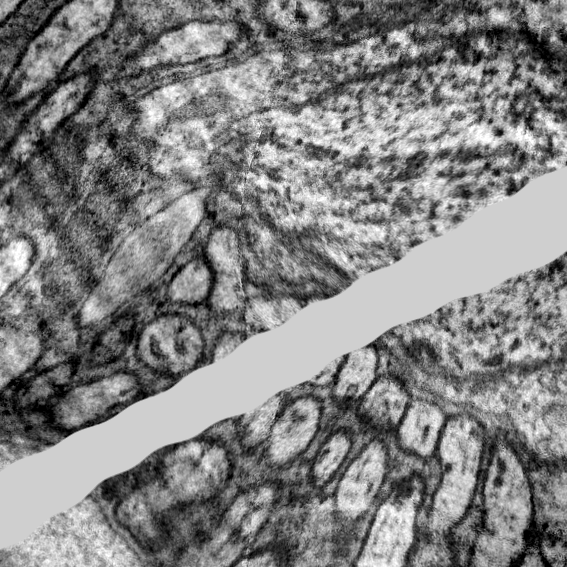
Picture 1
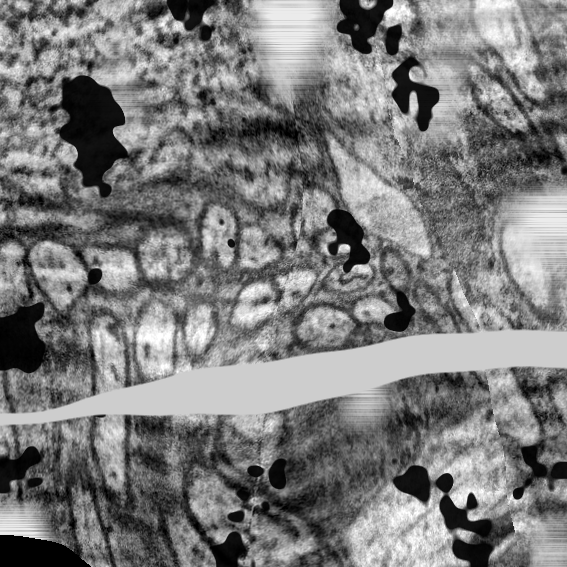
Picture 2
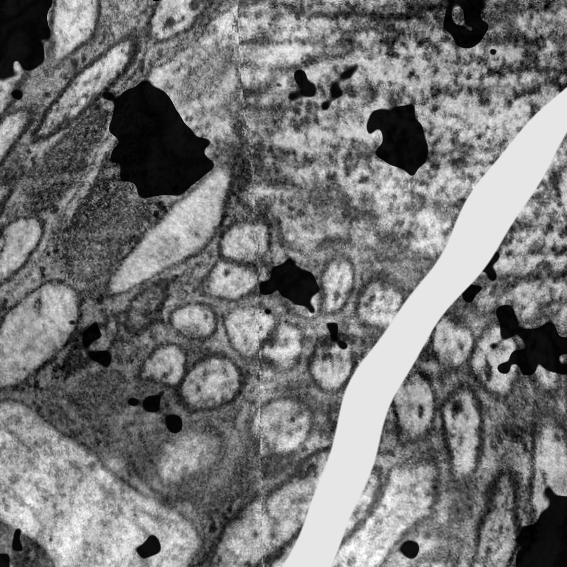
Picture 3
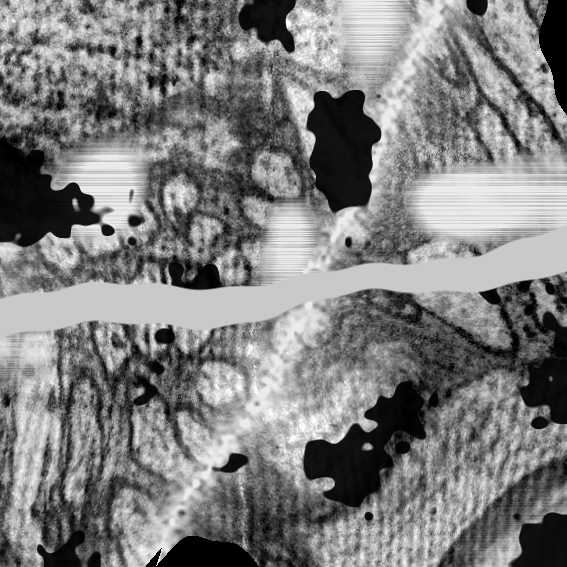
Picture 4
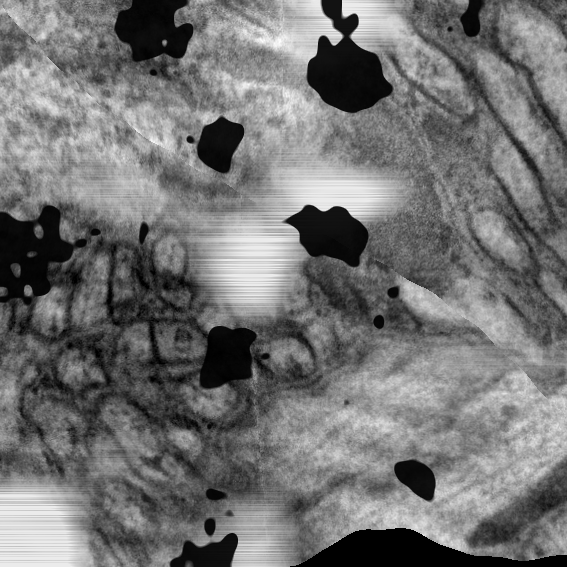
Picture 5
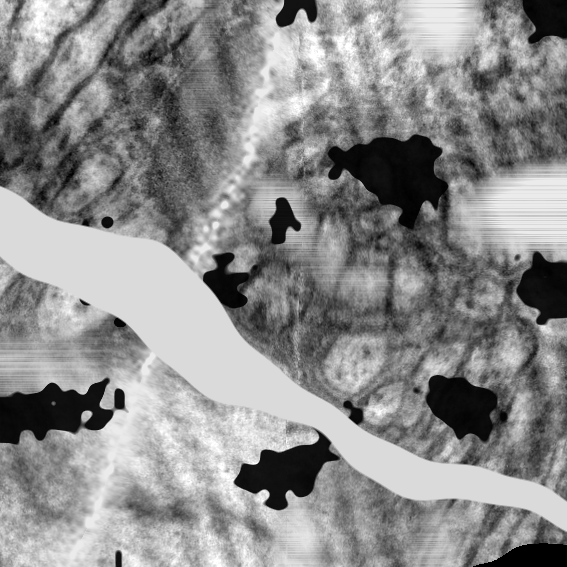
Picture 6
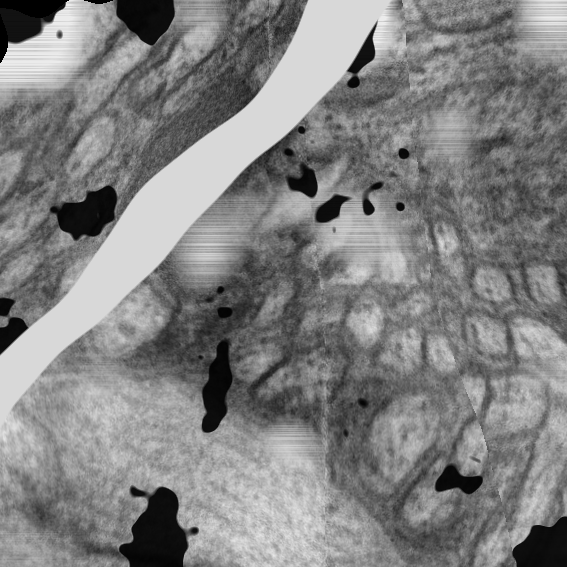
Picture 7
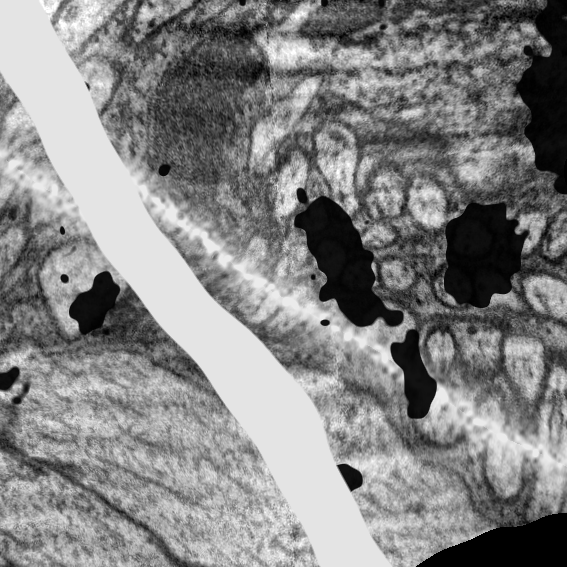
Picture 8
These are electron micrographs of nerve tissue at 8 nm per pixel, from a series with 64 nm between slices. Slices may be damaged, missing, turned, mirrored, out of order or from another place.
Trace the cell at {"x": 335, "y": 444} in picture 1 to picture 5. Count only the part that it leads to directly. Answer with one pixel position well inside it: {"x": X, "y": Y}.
{"x": 178, "y": 340}

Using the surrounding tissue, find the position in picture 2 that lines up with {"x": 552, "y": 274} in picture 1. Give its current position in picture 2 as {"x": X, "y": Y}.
{"x": 17, "y": 90}

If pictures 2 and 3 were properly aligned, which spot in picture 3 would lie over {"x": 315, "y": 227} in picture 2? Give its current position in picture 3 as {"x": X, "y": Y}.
{"x": 243, "y": 271}

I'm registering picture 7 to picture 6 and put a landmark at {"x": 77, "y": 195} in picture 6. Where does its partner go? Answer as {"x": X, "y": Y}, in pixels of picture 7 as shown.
{"x": 55, "y": 250}

